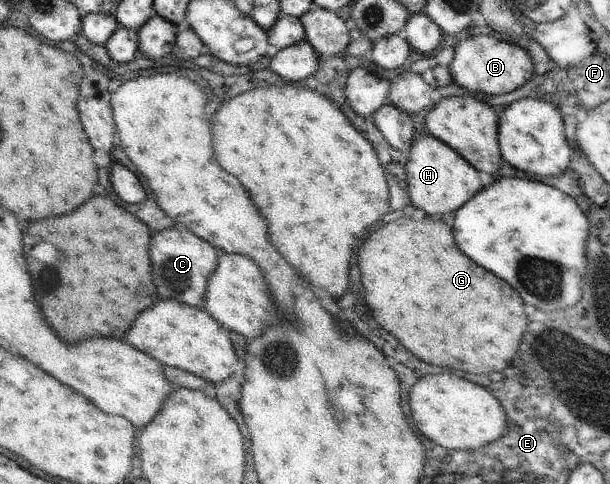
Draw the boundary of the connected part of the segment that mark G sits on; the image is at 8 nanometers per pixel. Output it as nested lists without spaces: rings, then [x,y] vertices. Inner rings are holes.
[[[401,217],[383,226],[361,246],[359,266],[365,302],[371,308],[375,322],[405,344],[405,348],[419,360],[479,374],[493,374],[511,364],[529,322],[523,299],[509,282],[465,258],[455,246],[453,227],[442,218],[414,221],[410,217]]]

